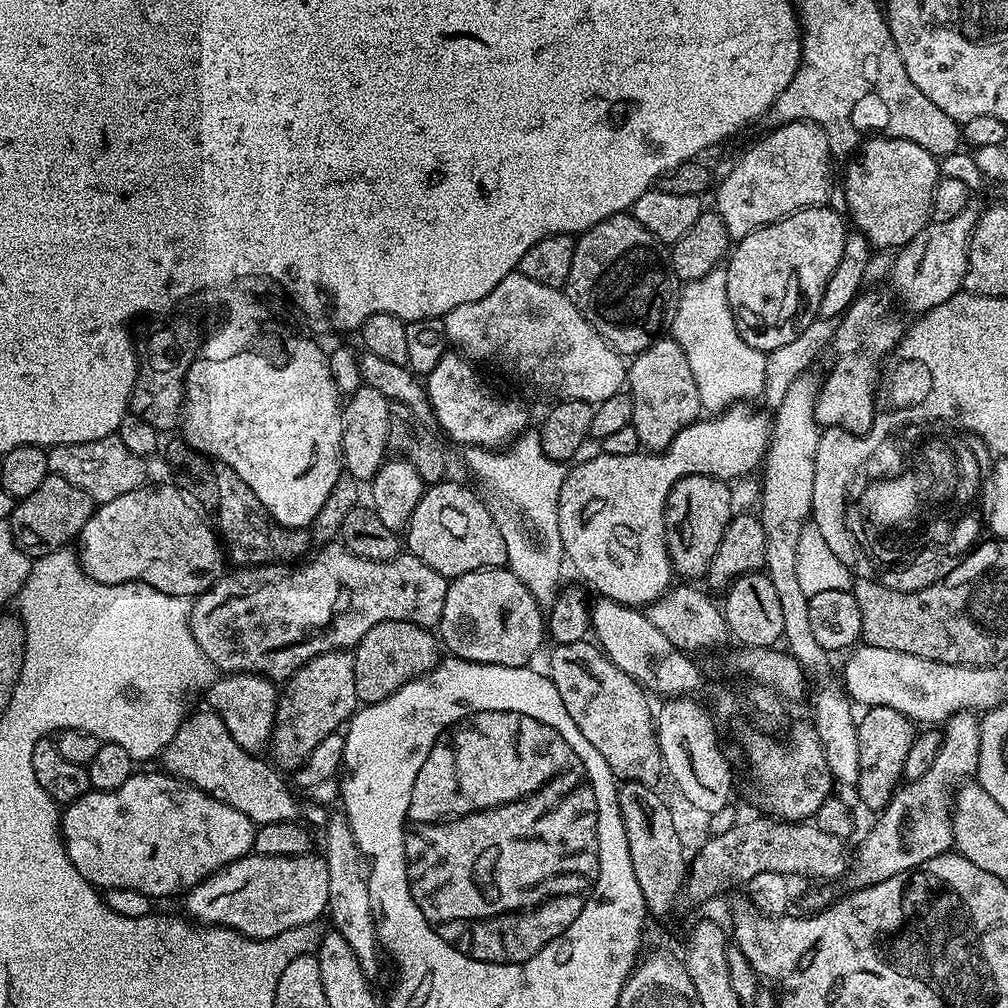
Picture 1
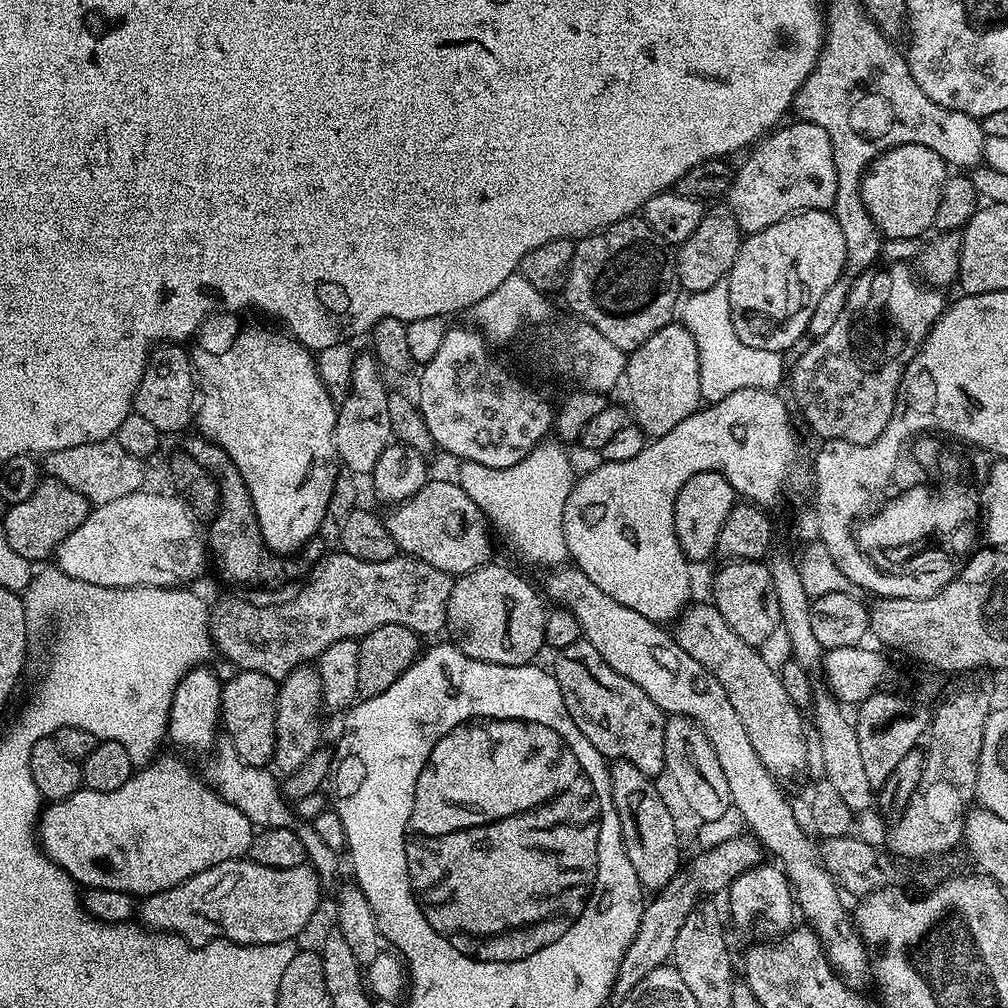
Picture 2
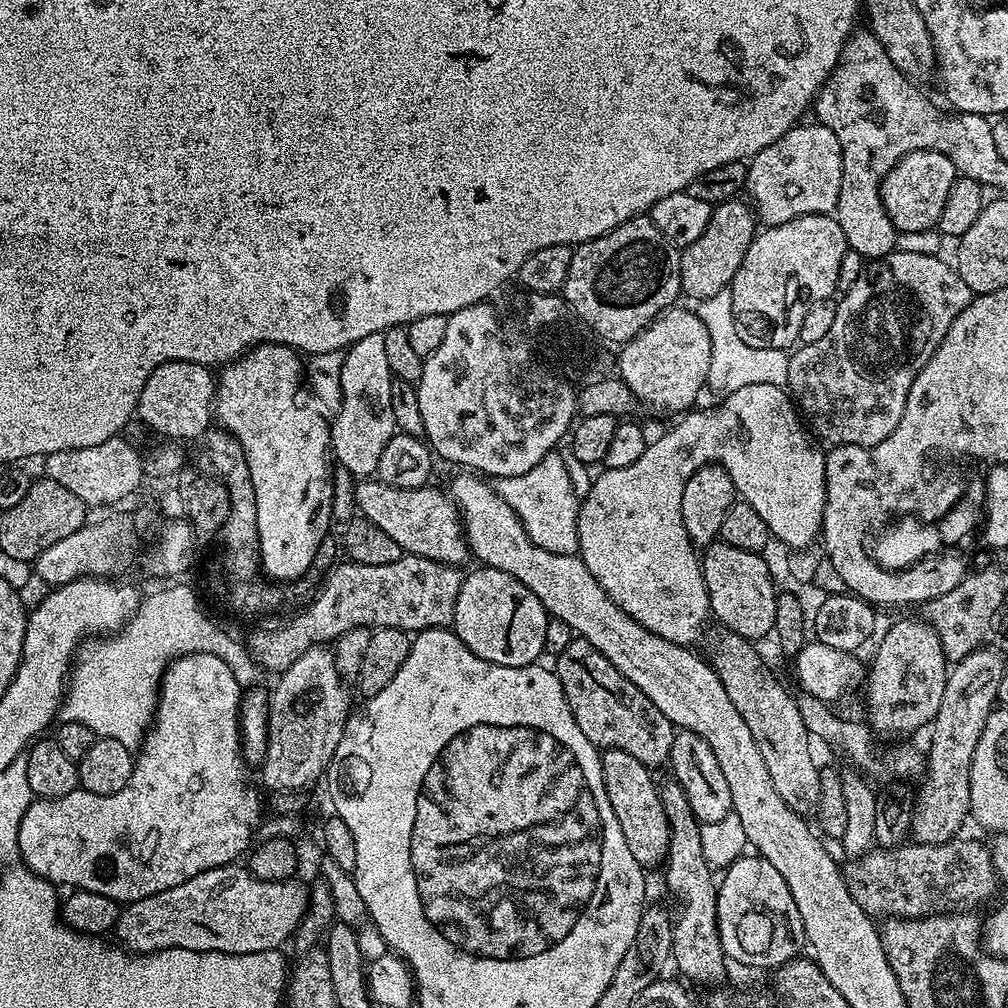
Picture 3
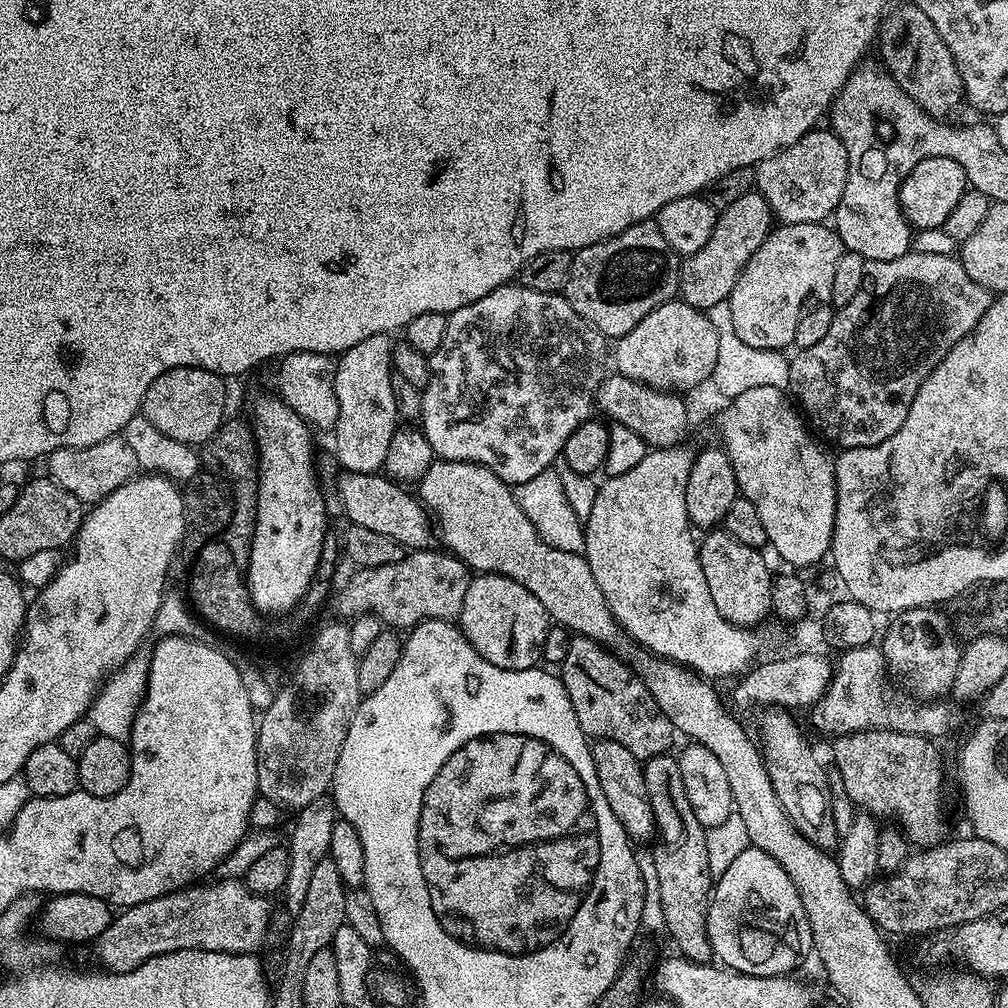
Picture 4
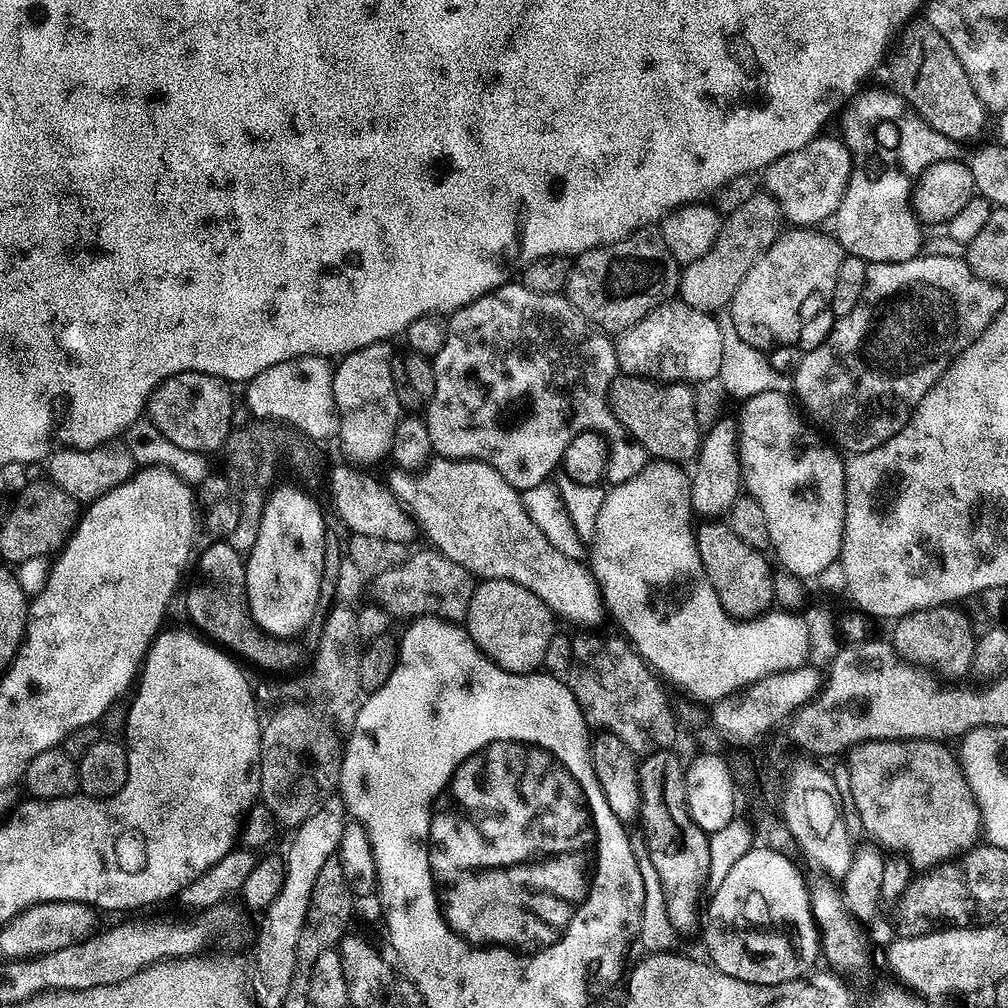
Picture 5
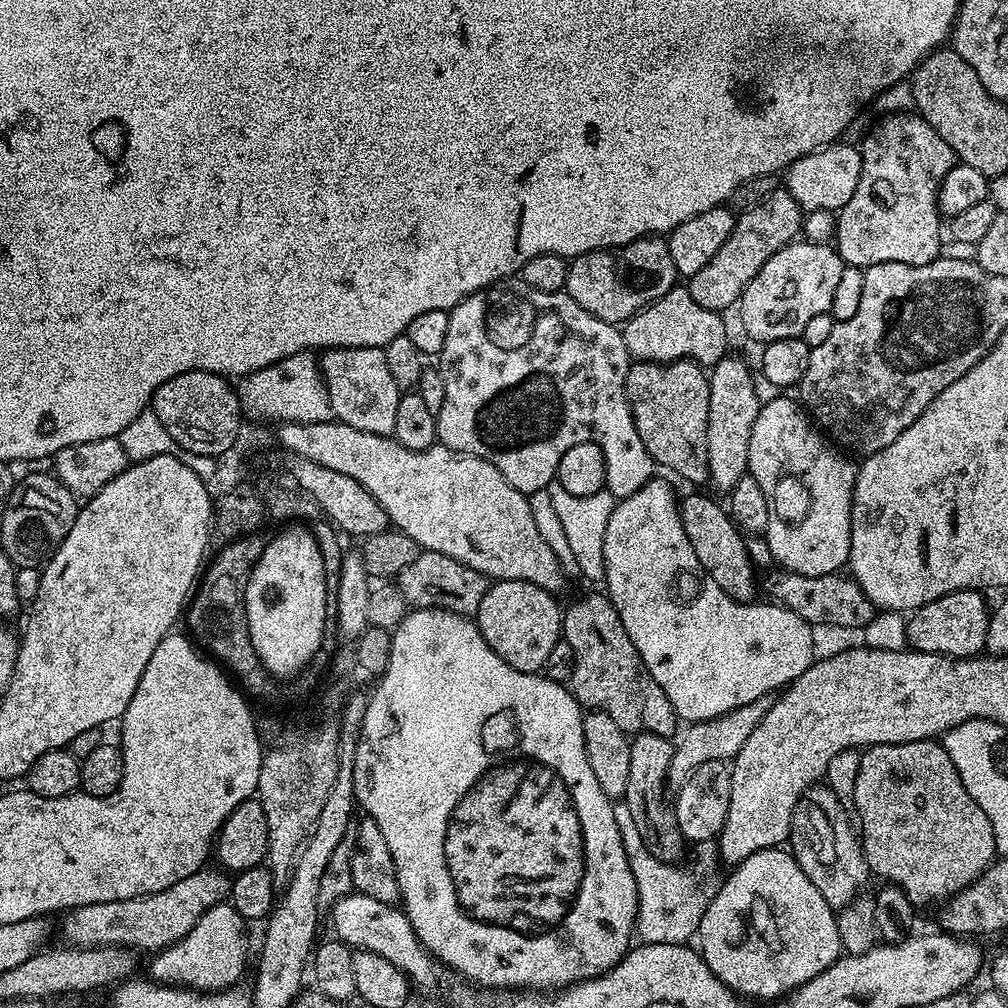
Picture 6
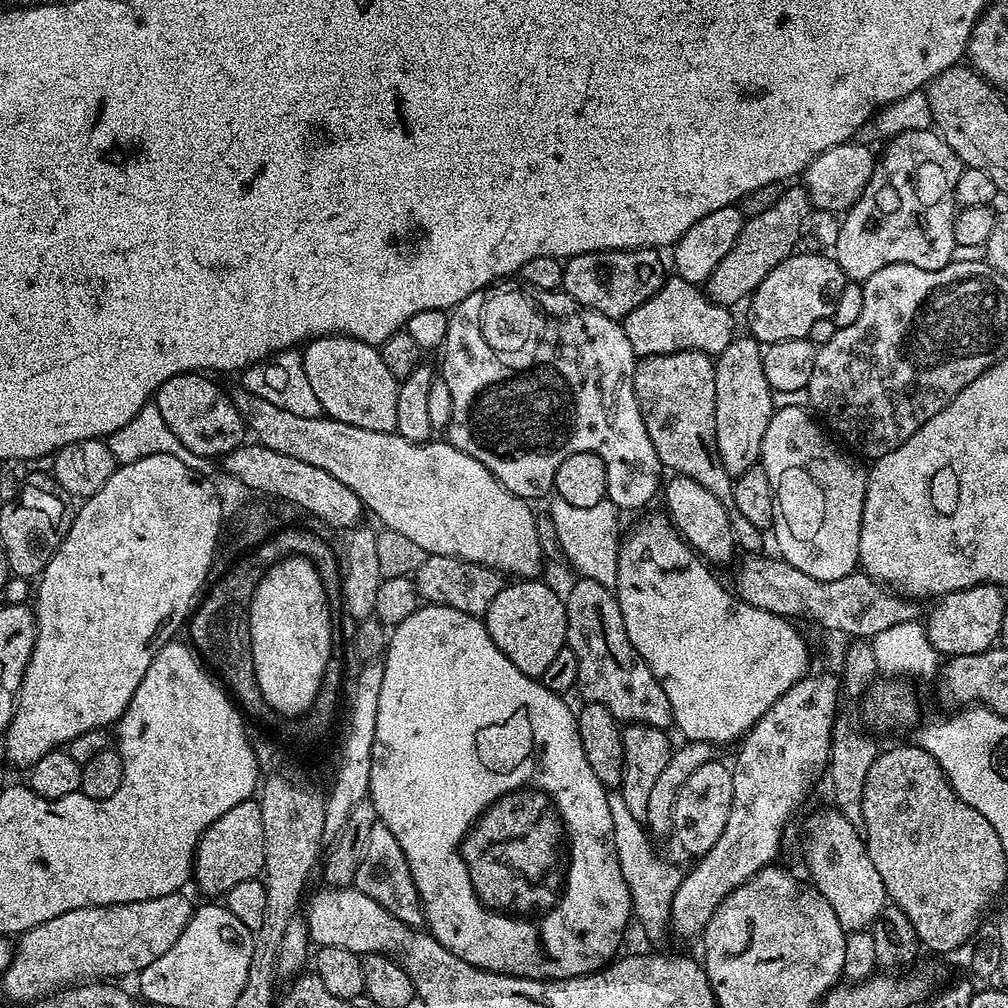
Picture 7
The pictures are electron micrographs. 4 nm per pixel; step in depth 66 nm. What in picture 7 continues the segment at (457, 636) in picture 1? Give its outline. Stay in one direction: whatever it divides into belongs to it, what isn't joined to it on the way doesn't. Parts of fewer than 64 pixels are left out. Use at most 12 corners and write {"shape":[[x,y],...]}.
{"shape":[[505,583],[482,617],[494,646],[539,678],[566,646],[561,593]]}

